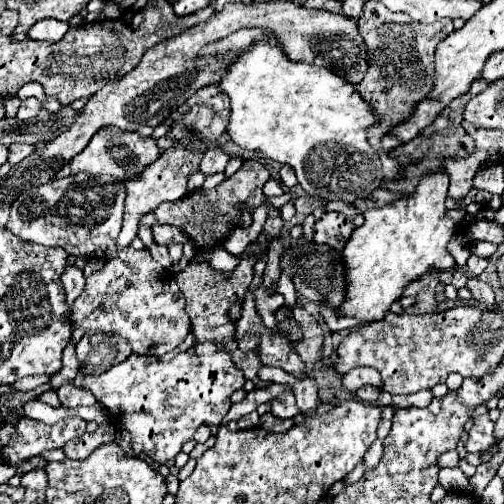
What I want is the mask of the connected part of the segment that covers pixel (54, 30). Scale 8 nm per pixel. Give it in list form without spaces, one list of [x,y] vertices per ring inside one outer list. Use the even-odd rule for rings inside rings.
[[[45,18],[45,20],[39,20],[37,24],[33,24],[29,28],[29,38],[33,40],[51,40],[51,42],[59,42],[65,32],[67,32],[69,24],[67,22],[61,22],[61,20],[55,20],[55,18]]]

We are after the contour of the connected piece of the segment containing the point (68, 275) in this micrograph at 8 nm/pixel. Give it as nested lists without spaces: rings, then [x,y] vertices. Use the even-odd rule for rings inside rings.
[[[67,264],[65,272],[63,272],[63,288],[67,292],[67,304],[71,306],[73,298],[77,298],[83,290],[83,282],[85,282],[85,276],[83,276],[83,270],[79,270],[77,266],[71,266]]]

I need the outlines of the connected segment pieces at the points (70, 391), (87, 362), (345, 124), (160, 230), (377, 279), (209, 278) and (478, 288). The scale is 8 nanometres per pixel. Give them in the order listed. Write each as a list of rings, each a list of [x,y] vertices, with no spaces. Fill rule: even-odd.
[[[67,384],[63,388],[57,390],[59,400],[65,408],[79,408],[79,406],[93,406],[95,404],[95,396],[87,394],[87,390],[77,388],[73,384]]]
[[[85,334],[75,350],[79,370],[93,376],[103,374],[111,366],[123,362],[123,358],[131,356],[131,346],[127,346],[123,338],[115,338],[109,334]]]
[[[261,28],[237,30],[223,40],[207,44],[197,54],[199,60],[223,56],[235,56],[217,82],[221,92],[225,92],[231,100],[227,134],[235,144],[247,150],[259,150],[275,162],[293,166],[301,188],[323,200],[343,200],[351,204],[357,198],[367,198],[381,186],[385,180],[381,162],[365,136],[365,128],[377,122],[377,116],[349,82],[343,82],[343,78],[331,74],[331,70],[323,66],[289,60],[277,36]]]
[[[155,224],[155,226],[153,226],[153,236],[155,236],[155,242],[157,242],[157,244],[165,244],[165,246],[189,242],[189,238],[187,238],[179,228],[175,228],[175,226]]]
[[[443,170],[429,172],[419,180],[413,194],[397,198],[383,208],[363,212],[365,222],[355,228],[343,250],[349,290],[339,314],[355,316],[359,322],[379,320],[403,294],[405,286],[429,268],[447,270],[455,266],[455,260],[447,250],[447,244],[455,234],[455,222],[447,218],[445,208],[447,188],[449,182]]]
[[[271,208],[269,214],[267,214],[265,226],[263,226],[259,238],[257,238],[253,244],[249,244],[249,246],[245,248],[245,252],[239,256],[239,264],[237,264],[237,268],[235,268],[233,272],[215,270],[215,268],[209,266],[209,262],[189,262],[189,264],[177,274],[179,288],[183,290],[185,300],[187,300],[185,310],[187,310],[189,318],[191,318],[191,326],[193,326],[193,334],[195,334],[197,342],[201,342],[201,340],[213,340],[213,342],[219,342],[219,346],[223,346],[223,348],[229,352],[231,360],[243,370],[245,378],[251,380],[257,388],[267,388],[267,386],[271,386],[273,382],[263,382],[263,380],[257,376],[259,368],[263,366],[257,350],[249,350],[249,352],[239,350],[237,342],[235,342],[235,334],[233,334],[233,332],[235,332],[235,322],[233,322],[231,316],[229,316],[229,308],[231,308],[235,302],[241,302],[241,304],[243,304],[245,294],[247,294],[247,290],[251,288],[251,280],[253,280],[253,264],[261,258],[261,254],[267,252],[269,244],[271,244],[275,238],[281,236],[281,228],[283,228],[283,224],[285,224],[285,222],[283,222],[283,218],[279,216],[279,210]],[[253,248],[259,248],[261,252],[255,252],[255,254],[253,254]]]
[[[469,278],[465,286],[471,290],[473,296],[483,296],[483,304],[485,304],[487,308],[493,308],[493,302],[495,302],[495,300],[493,300],[493,290],[491,290],[489,284],[481,282],[479,278]]]

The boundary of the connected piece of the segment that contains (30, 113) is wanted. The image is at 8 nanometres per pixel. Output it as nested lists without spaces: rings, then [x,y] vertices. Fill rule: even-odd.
[[[27,98],[21,102],[17,116],[21,120],[29,120],[29,118],[35,118],[39,114],[39,110],[41,110],[41,102],[37,98]]]

